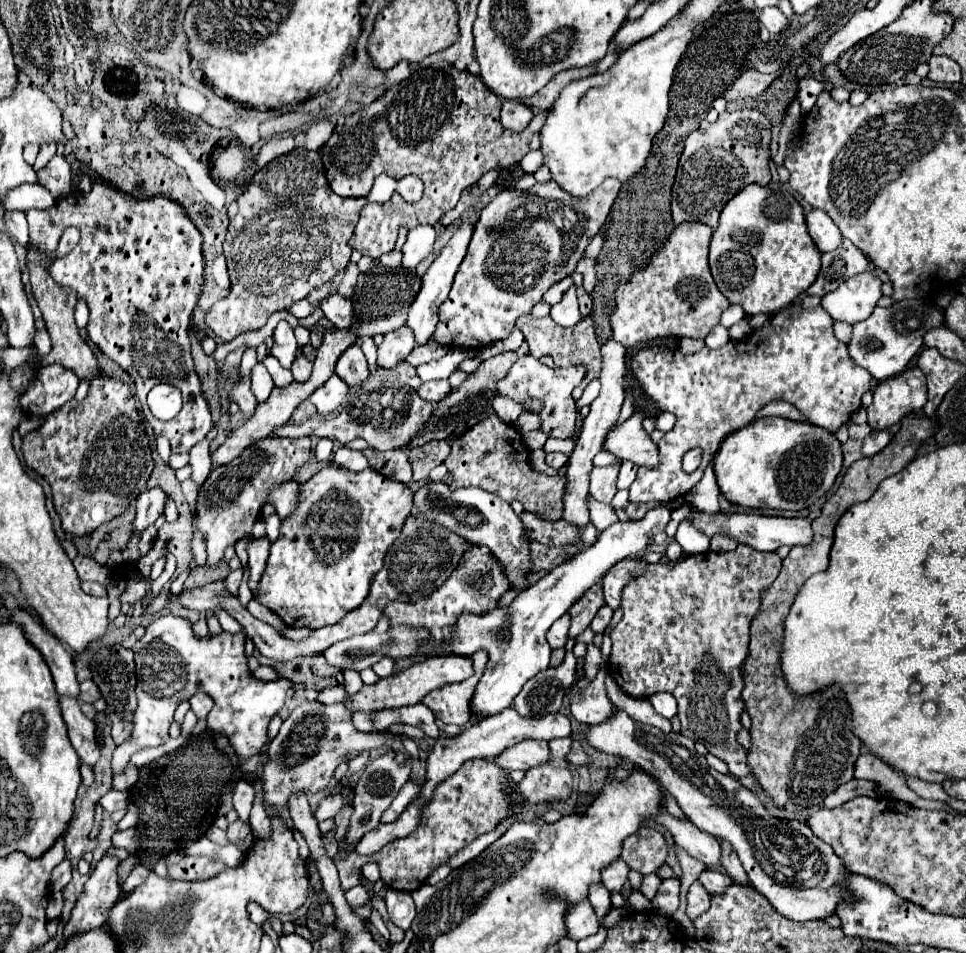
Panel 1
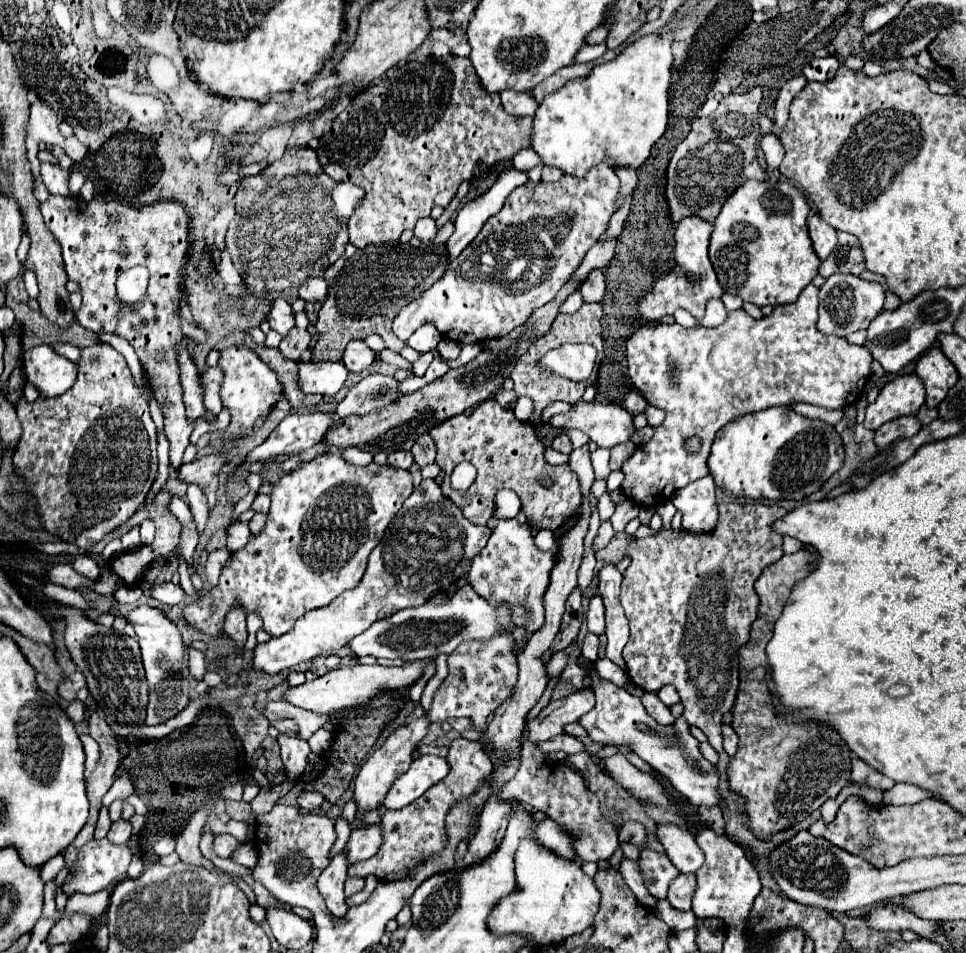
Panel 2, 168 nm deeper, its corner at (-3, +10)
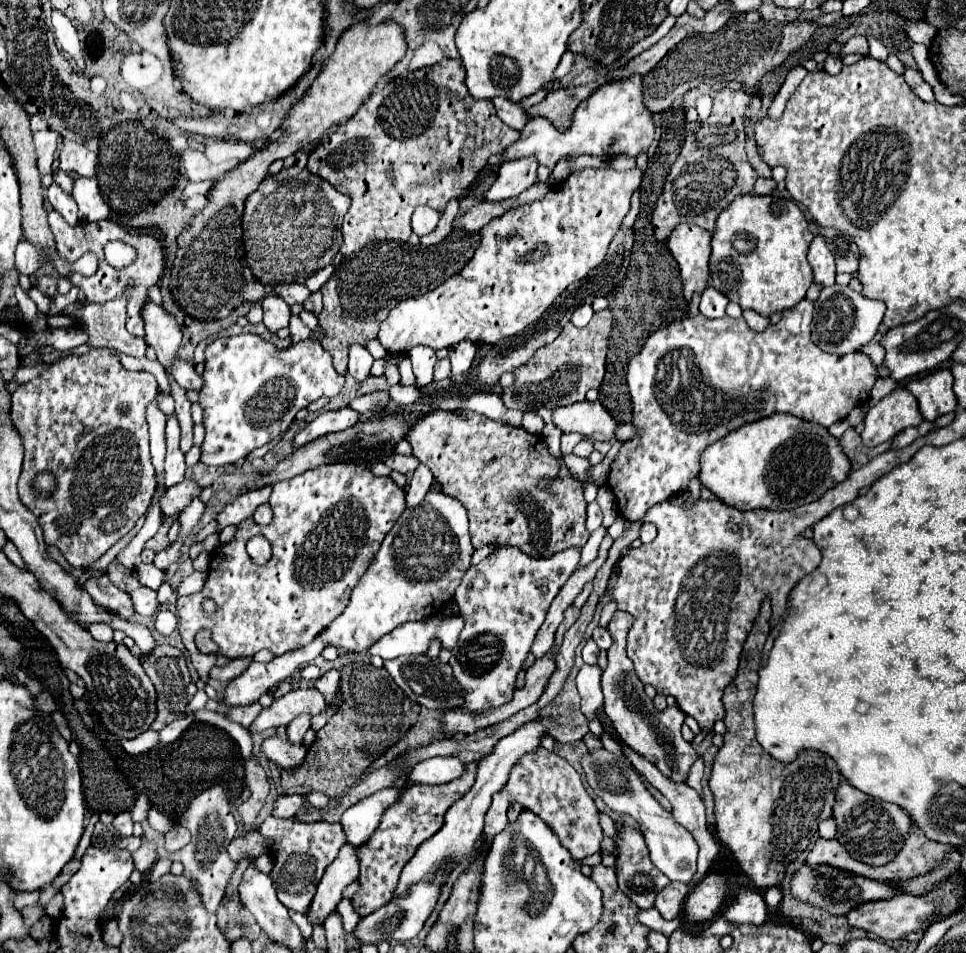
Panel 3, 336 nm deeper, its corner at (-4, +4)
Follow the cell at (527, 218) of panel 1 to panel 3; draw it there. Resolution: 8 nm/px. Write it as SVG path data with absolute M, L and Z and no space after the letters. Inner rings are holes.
M588 167L588 169L582 169L582 171L572 173L566 181L554 185L554 187L550 189L550 193L548 193L544 199L532 201L532 203L526 203L526 205L520 205L520 207L516 207L516 209L506 211L506 213L500 215L500 217L494 217L488 225L484 225L484 227L480 229L480 245L478 245L476 255L472 257L472 261L468 261L466 267L464 267L460 273L452 275L452 279L448 279L444 285L436 287L434 291L428 291L428 293L424 293L424 295L420 295L420 297L414 297L414 299L400 301L396 307L392 307L388 319L380 325L378 341L380 341L380 343L386 347L386 351L390 351L390 353L396 353L396 351L398 351L398 353L408 353L414 345L428 345L428 347L434 347L434 349L452 347L452 345L456 345L456 343L460 343L460 341L490 343L490 345L492 345L492 343L498 343L500 339L504 339L504 337L512 337L512 335L524 331L530 323L534 323L534 321L556 301L556 297L558 297L570 283L584 279L584 277L604 259L612 237L614 237L614 235L618 233L618 229L620 229L620 221L624 219L624 215L626 215L628 209L630 209L630 197L632 197L632 193L634 193L638 187L640 187L640 171L638 171L638 169L620 173L620 171L614 171L612 167L606 167L606 169L592 169L592 167Z

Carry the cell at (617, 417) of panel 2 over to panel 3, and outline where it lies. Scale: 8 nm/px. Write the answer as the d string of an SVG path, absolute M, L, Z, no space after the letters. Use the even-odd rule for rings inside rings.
M580 401L574 405L558 407L552 415L554 425L564 433L580 433L592 441L614 441L618 423L596 401Z

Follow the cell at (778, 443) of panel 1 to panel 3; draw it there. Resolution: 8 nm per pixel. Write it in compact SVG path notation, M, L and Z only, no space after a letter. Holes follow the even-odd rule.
M788 413L742 425L708 447L700 461L700 483L736 509L794 509L820 499L850 473L850 459L828 429Z

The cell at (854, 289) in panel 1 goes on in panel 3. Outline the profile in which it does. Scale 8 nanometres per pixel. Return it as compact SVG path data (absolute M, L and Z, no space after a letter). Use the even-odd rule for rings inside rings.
M830 285L820 291L820 297L814 303L814 321L812 321L812 341L828 353L844 355L858 351L862 345L870 343L878 333L878 327L884 319L886 305L878 299L868 299L848 285Z

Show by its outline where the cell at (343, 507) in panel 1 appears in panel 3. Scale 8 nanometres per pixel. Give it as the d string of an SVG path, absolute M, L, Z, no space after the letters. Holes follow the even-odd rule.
M330 463L304 471L292 479L274 483L270 507L274 513L272 523L266 526L256 525L252 517L240 523L234 541L218 547L212 555L208 579L202 591L180 597L176 601L180 619L178 629L200 677L206 677L216 661L214 653L206 655L196 647L194 637L200 629L208 629L212 633L212 641L220 649L220 655L226 655L230 659L252 657L260 649L282 655L284 651L308 645L324 627L328 627L328 623L332 623L332 619L336 619L336 615L340 615L340 611L344 611L348 595L368 569L368 563L380 549L384 535L392 529L396 519L406 509L406 493L390 477L376 477L366 467L354 463ZM254 535L266 537L272 545L272 557L264 565L256 565L246 553L246 541ZM204 597L212 597L216 601L218 609L214 617L204 615Z

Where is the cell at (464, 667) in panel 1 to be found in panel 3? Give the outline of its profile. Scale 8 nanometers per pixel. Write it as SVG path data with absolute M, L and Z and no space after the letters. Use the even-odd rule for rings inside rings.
M304 687L288 691L284 697L274 699L270 707L266 707L256 721L252 723L250 731L264 731L264 729L278 729L290 725L290 721L302 713L314 717L326 709L342 705L342 689L338 687L334 693L334 701L326 701L324 695L316 687Z

